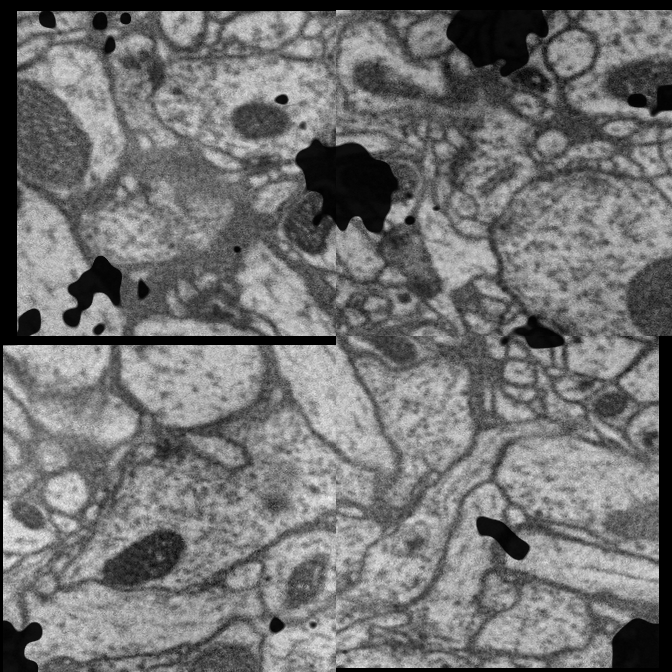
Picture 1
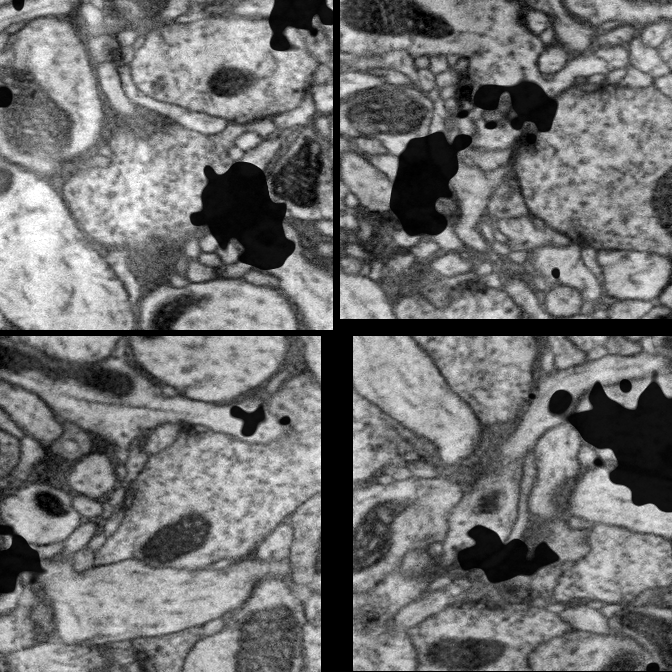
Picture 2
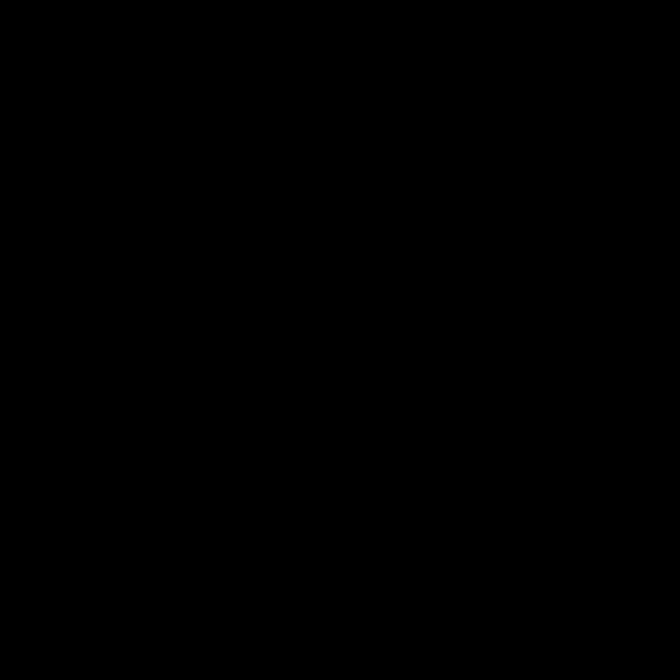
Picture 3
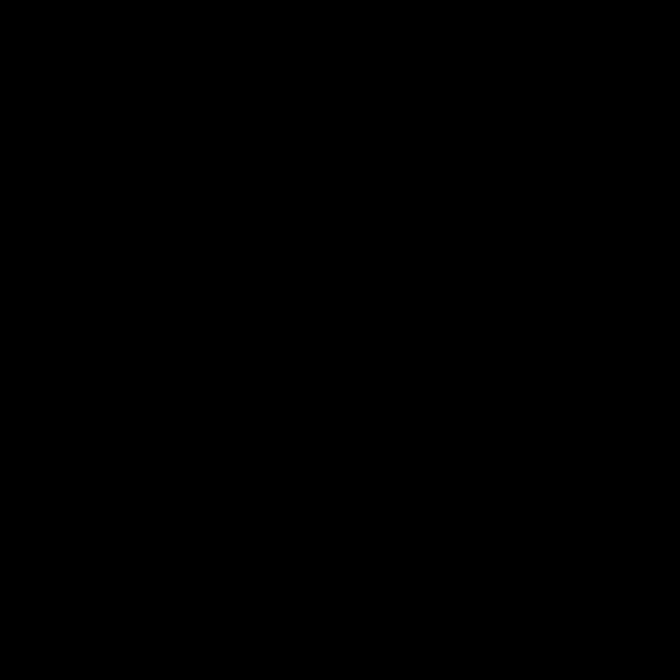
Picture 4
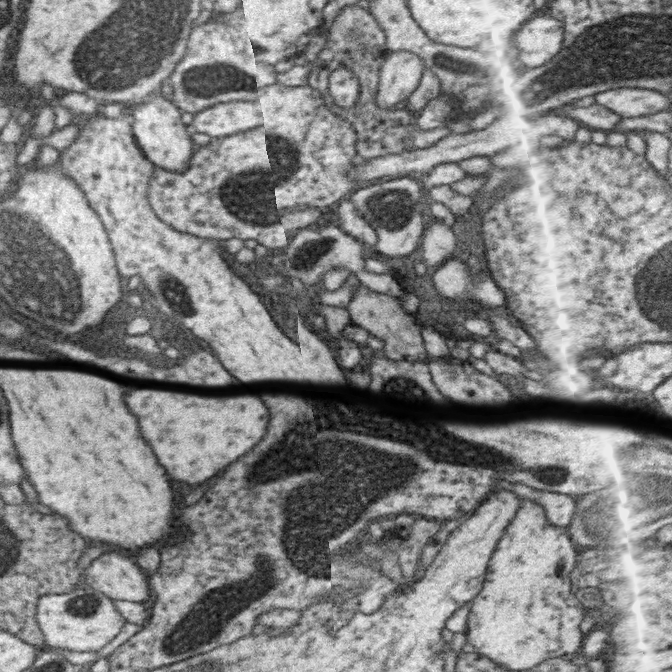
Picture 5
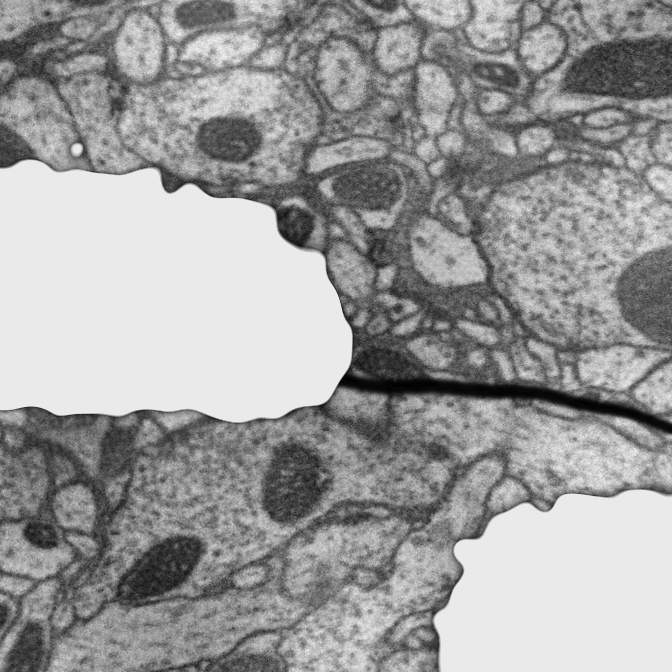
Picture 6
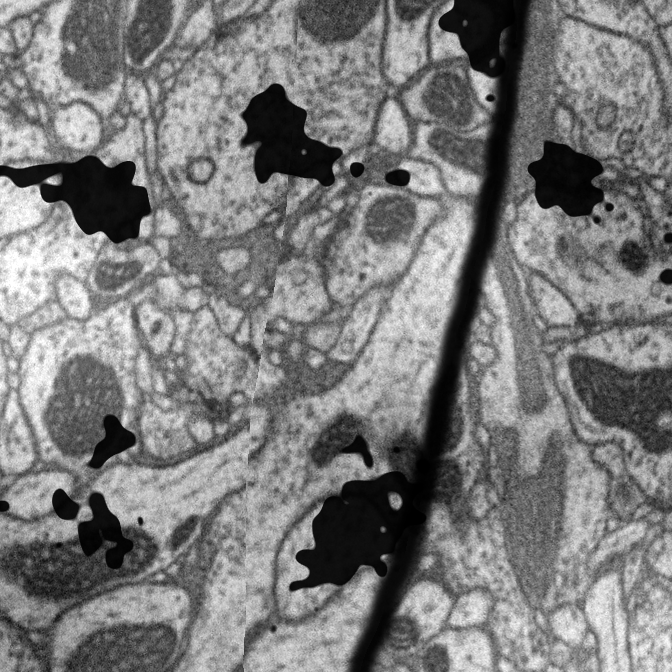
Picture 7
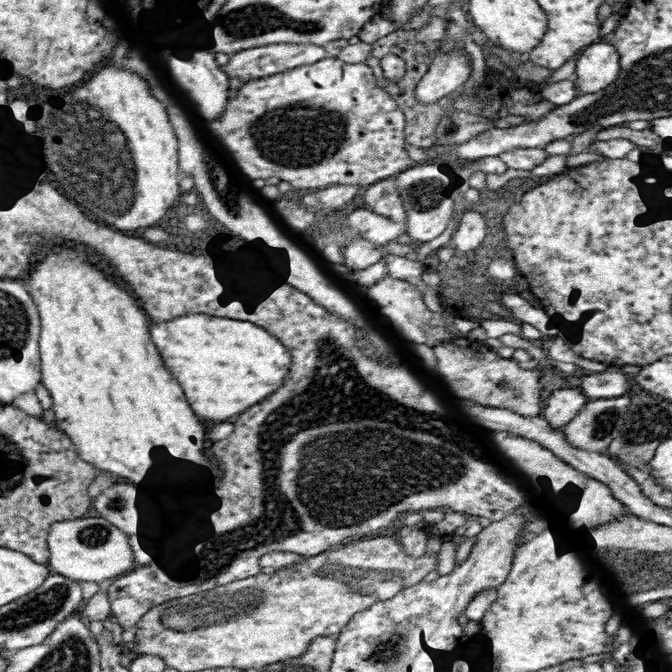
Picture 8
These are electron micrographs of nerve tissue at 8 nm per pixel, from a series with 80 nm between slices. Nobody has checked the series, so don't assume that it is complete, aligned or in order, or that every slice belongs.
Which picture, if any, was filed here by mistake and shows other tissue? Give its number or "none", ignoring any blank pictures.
none

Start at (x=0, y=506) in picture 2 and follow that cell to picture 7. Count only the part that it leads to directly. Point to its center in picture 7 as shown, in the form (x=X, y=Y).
(x=454, y=667)

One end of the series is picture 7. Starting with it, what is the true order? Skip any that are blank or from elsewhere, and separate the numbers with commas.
7, 8, 5, 6, 1, 2

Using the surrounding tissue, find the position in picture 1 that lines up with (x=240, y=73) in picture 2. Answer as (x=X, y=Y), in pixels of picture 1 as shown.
(x=262, y=114)

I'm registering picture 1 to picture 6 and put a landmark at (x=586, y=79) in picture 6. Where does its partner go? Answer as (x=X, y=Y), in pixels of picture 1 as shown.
(x=609, y=88)

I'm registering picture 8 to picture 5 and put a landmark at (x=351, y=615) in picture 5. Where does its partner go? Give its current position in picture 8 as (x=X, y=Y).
(x=368, y=600)

